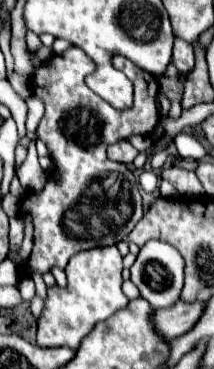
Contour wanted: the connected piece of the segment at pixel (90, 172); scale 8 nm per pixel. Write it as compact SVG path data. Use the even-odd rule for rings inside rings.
M70 46L66 52L56 54L56 56L52 58L52 62L48 62L48 64L40 64L40 66L34 64L34 56L32 56L32 52L28 52L28 58L30 58L30 62L32 62L32 66L34 66L34 72L32 72L32 76L30 76L32 92L34 92L34 96L38 96L38 98L44 102L44 108L46 108L46 112L44 112L40 124L38 124L36 136L38 136L38 140L42 140L42 142L46 144L46 148L48 148L48 152L50 152L50 158L54 160L56 174L58 174L58 178L54 180L54 176L52 176L40 192L26 192L26 194L22 196L22 200L20 200L20 214L22 214L22 222L24 222L24 240L22 240L22 246L20 246L20 250L18 250L18 268L20 268L24 274L32 276L32 274L36 274L36 272L38 272L38 274L44 274L44 272L48 272L52 266L66 268L70 256L72 256L72 254L78 254L80 250L88 250L88 248L94 248L94 246L112 246L112 244L118 244L118 242L122 242L122 240L128 240L128 234L134 230L136 222L142 218L142 198L140 198L140 192L138 192L140 186L138 186L134 174L128 170L128 166L108 160L108 156L106 156L106 148L108 148L110 144L120 142L120 140L130 140L134 134L148 136L148 134L154 130L154 126L156 126L156 88L148 88L148 84L150 84L150 82L156 82L156 78L150 76L148 72L140 70L140 68L138 68L134 62L130 62L128 58L124 58L124 56L116 56L116 68L122 70L122 72L132 80L132 84L134 84L134 106L128 110L128 114L122 114L120 110L114 110L106 100L102 100L98 94L94 94L92 90L88 90L84 78L86 78L88 74L94 72L94 62L88 58L88 54L84 54L84 50L80 50L80 48L76 48L76 46Z

